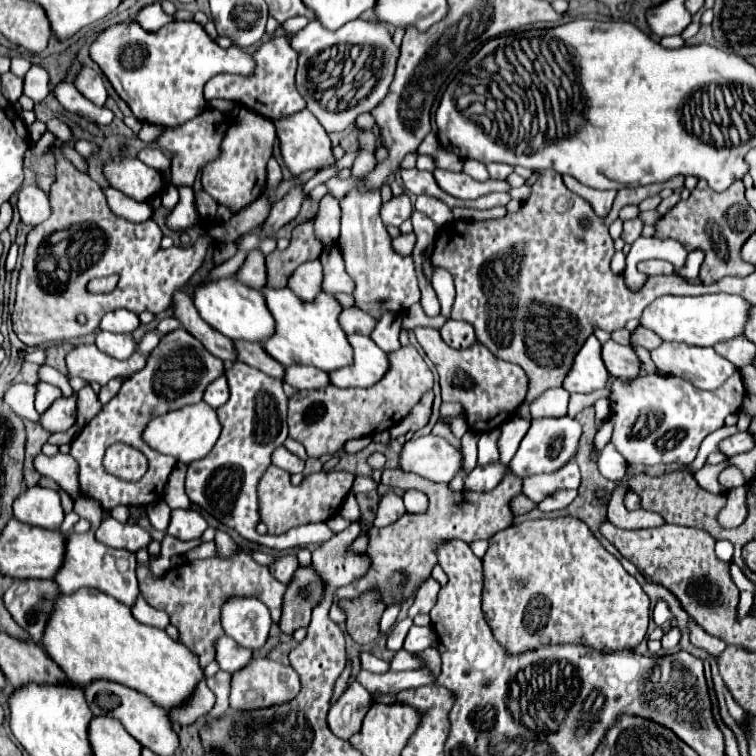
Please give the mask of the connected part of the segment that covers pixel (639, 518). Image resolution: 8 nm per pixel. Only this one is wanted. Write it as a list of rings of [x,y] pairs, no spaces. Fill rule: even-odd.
[[[617,484],[617,488],[611,492],[611,500],[607,506],[607,518],[611,524],[619,526],[619,528],[653,528],[653,526],[661,526],[663,518],[655,512],[647,512],[647,510],[627,510],[623,504],[625,498],[625,484]]]

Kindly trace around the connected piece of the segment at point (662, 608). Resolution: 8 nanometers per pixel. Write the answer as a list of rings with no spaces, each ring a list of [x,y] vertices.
[[[658,600],[653,610],[653,620],[656,625],[661,627],[663,623],[672,619],[673,615],[669,610],[667,603],[664,600]]]

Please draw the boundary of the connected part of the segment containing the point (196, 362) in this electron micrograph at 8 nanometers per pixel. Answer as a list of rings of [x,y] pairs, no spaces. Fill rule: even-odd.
[[[181,328],[163,336],[159,346],[149,354],[145,368],[139,370],[137,374],[133,374],[129,380],[125,380],[121,390],[101,408],[101,412],[71,442],[71,456],[79,464],[81,492],[85,496],[97,500],[105,510],[113,510],[119,504],[123,504],[123,506],[149,506],[149,504],[161,500],[165,482],[167,482],[169,474],[173,472],[177,460],[151,450],[143,442],[141,432],[145,430],[145,426],[151,418],[157,418],[165,412],[199,402],[203,398],[205,388],[215,378],[219,378],[223,372],[225,372],[223,362],[219,358],[215,358],[213,354],[209,354],[197,338],[183,332]],[[115,442],[129,444],[147,456],[149,468],[141,480],[127,482],[127,480],[115,478],[113,474],[105,472],[103,454]]]

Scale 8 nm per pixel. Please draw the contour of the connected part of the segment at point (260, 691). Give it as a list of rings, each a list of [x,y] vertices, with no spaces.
[[[251,658],[251,662],[245,668],[233,672],[229,702],[233,710],[255,710],[261,706],[287,702],[295,698],[295,694],[299,694],[299,676],[291,666],[283,666],[269,658]]]

